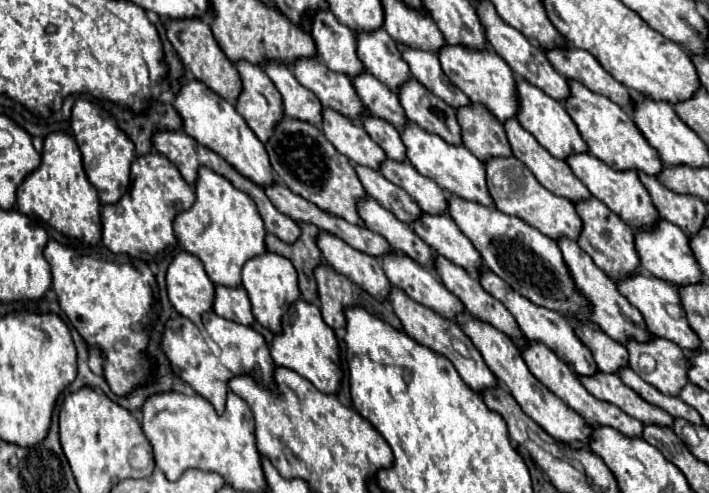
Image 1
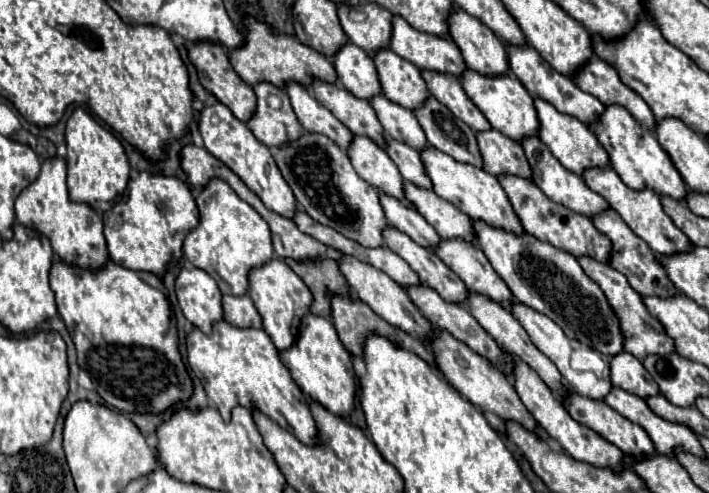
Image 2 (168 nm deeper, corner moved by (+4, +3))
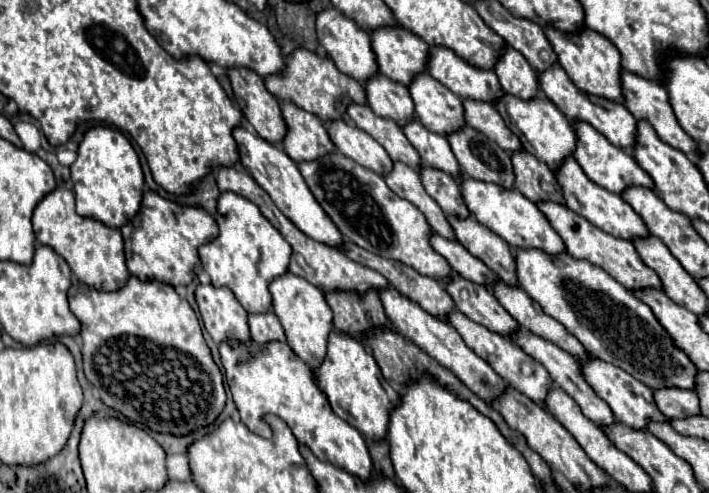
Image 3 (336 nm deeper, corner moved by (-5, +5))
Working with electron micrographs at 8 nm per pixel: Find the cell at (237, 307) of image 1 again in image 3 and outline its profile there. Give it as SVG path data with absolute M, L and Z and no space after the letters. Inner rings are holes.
M251 313L249 315L249 327L251 327L251 337L265 345L269 341L285 341L285 331L277 319L275 313Z

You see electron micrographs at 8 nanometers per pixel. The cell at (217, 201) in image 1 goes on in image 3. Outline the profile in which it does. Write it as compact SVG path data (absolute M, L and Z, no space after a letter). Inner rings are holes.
M223 193L217 203L215 221L219 225L219 237L199 249L201 263L215 287L227 287L247 313L269 313L271 293L269 283L289 271L291 245L281 233L261 215L257 205L237 193Z

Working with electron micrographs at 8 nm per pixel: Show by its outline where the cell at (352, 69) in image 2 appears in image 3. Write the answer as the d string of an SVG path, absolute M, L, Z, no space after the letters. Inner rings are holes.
M377 75L375 79L365 83L367 103L379 117L389 117L397 121L397 125L405 125L409 117L417 117L413 113L413 99L409 97L409 89L405 85L393 83L385 75Z

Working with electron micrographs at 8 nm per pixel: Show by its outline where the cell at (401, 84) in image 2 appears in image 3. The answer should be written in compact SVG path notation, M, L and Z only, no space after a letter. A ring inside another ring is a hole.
M429 73L417 75L409 91L415 101L419 121L423 125L429 125L433 133L449 135L457 133L457 129L465 125L463 101L455 93L445 89L445 85L441 85Z

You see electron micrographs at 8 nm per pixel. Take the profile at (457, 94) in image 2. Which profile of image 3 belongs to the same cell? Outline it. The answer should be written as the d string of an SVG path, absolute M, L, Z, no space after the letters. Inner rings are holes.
M465 99L463 105L465 105L465 121L473 129L483 133L485 137L495 141L501 149L505 149L509 153L523 149L519 137L505 125L503 117L497 113L497 109L491 103Z

